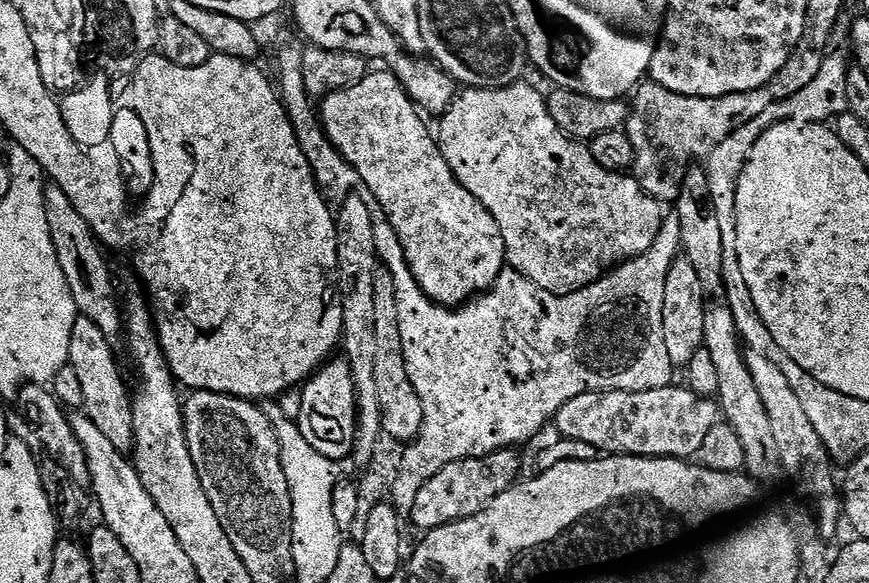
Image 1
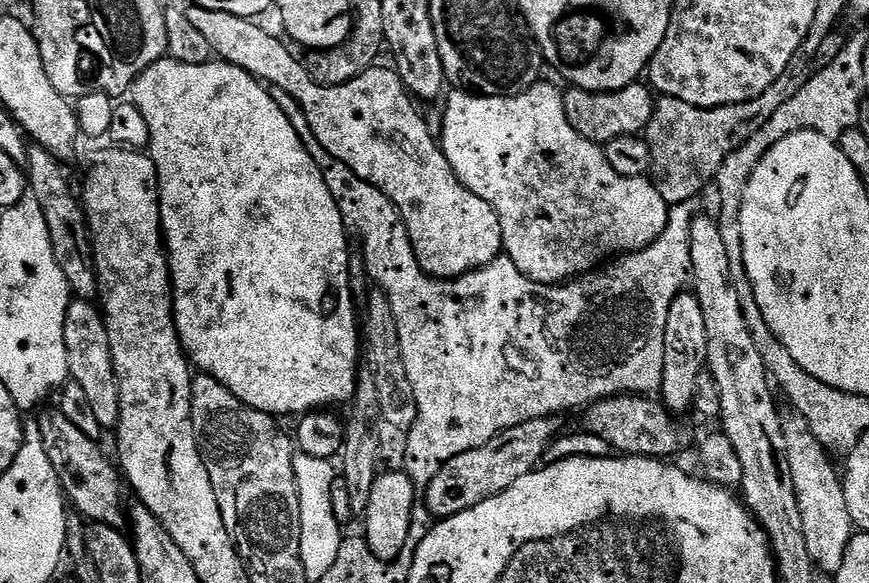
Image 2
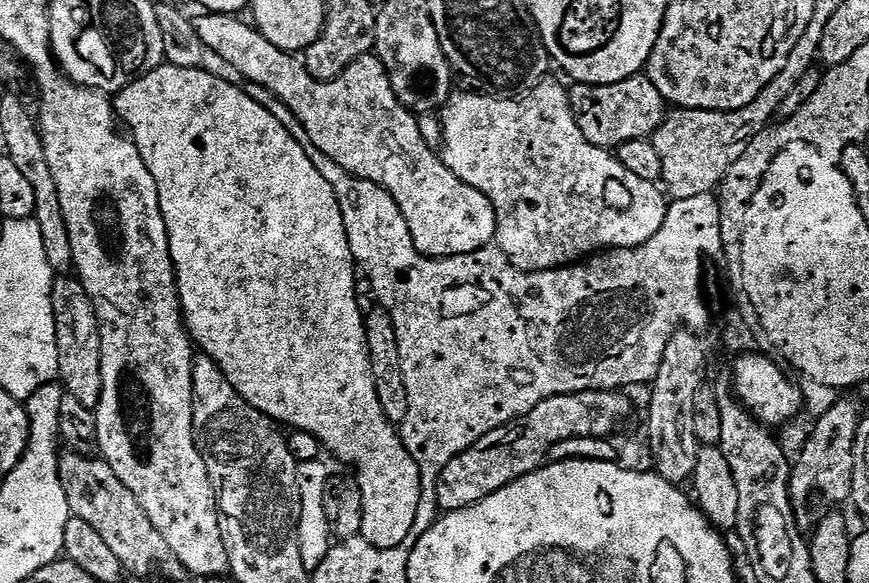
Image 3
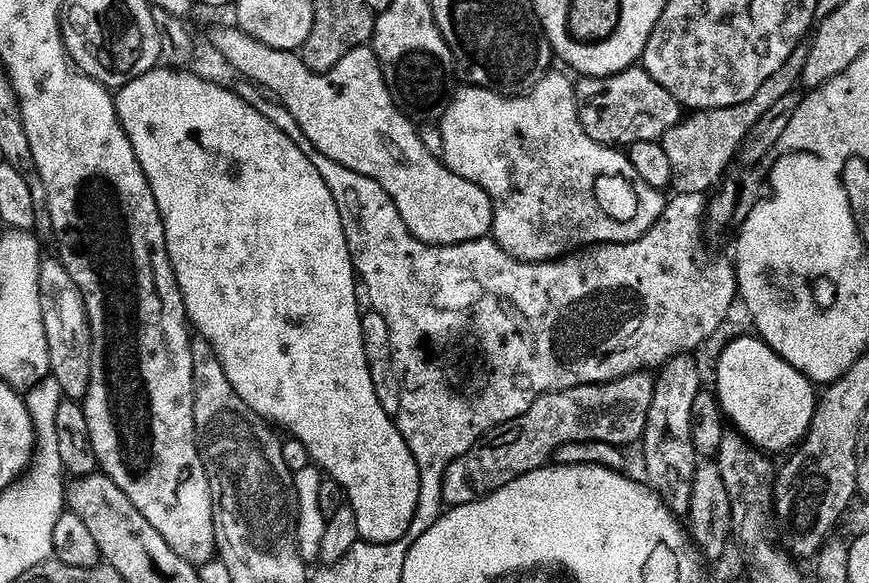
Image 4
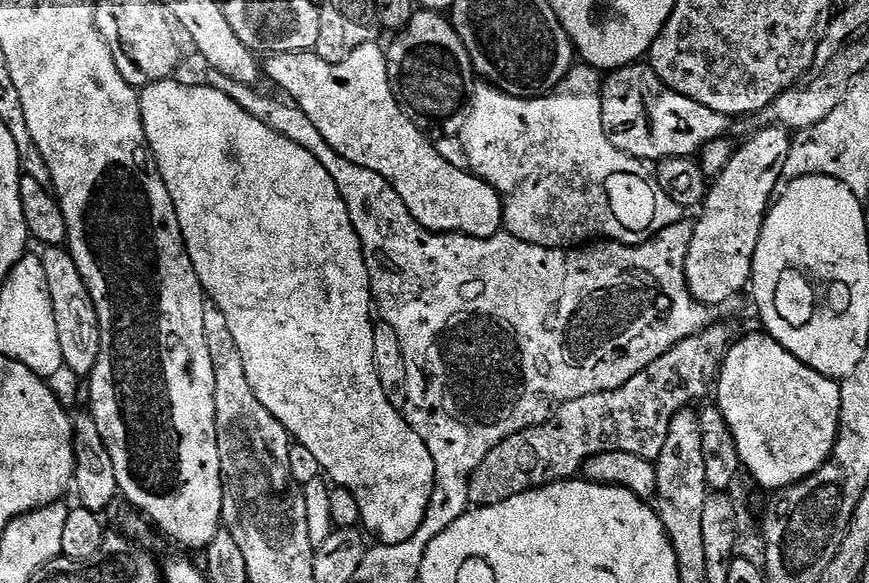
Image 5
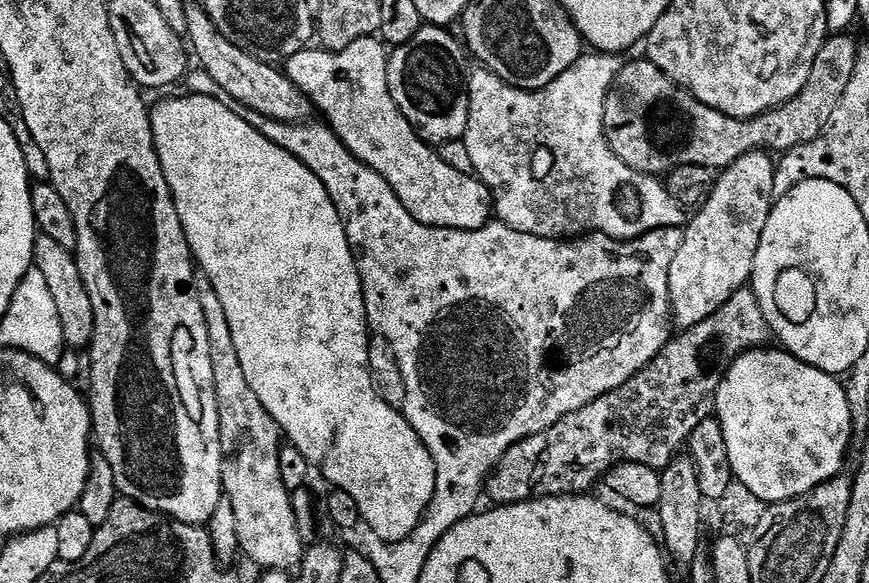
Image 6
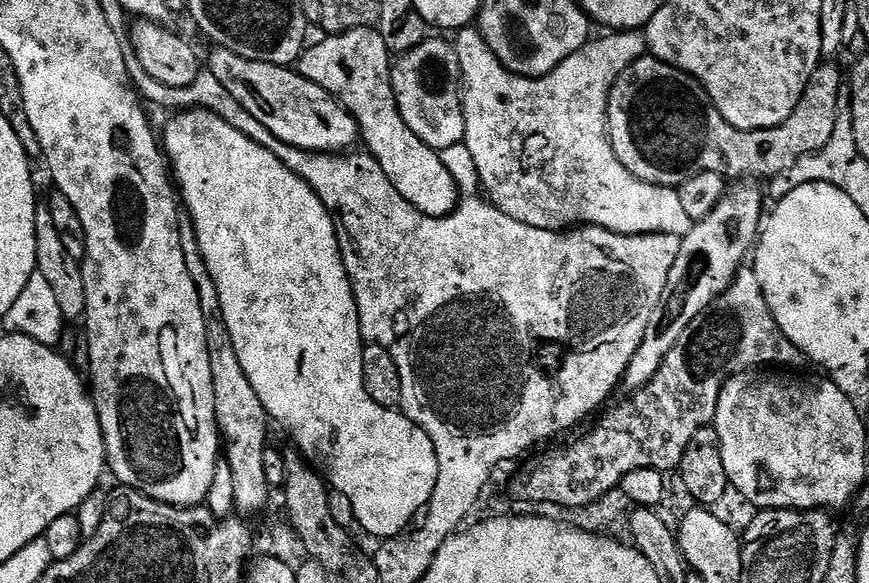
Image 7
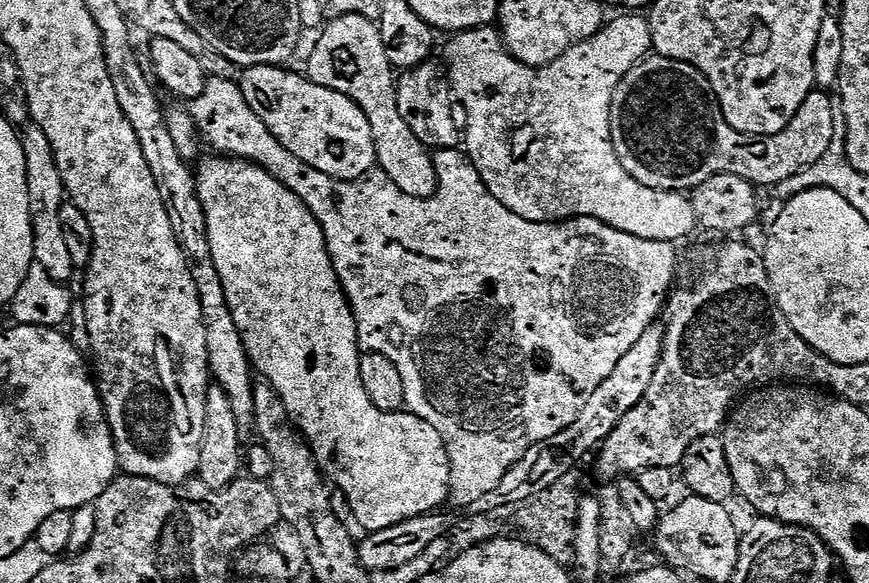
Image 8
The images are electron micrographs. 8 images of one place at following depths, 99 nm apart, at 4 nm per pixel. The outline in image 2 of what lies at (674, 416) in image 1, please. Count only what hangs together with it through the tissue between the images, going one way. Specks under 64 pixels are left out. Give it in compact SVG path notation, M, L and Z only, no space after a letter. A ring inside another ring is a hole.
M621 394L598 400L587 409L587 431L626 456L672 458L680 448L680 432L673 415L659 399L644 394Z

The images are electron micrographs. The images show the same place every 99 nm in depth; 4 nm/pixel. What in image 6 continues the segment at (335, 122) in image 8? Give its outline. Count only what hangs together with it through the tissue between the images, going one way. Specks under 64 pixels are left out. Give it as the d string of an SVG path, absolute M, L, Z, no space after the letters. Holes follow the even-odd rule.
M199 3L188 8L188 36L192 39L191 51L195 59L196 56L200 59L199 67L202 71L210 74L210 78L214 78L214 82L218 82L222 90L234 94L234 98L238 98L247 108L258 110L258 114L274 118L283 124L299 124L311 117L308 115L313 115L312 103L281 69L280 72L276 69L279 67L275 63L254 58L246 54L246 50L234 46L234 42L221 34L207 10Z

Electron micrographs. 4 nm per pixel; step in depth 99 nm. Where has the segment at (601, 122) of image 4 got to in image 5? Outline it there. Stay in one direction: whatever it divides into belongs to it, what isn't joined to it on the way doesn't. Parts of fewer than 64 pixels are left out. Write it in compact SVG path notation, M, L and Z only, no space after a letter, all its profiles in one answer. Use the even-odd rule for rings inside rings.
M637 62L635 64L627 64L625 68L617 68L611 73L612 76L603 81L602 91L600 97L602 98L602 126L606 130L606 134L610 138L612 145L618 150L625 152L627 156L632 156L635 160L641 162L659 162L668 157L695 157L697 154L704 151L704 147L710 142L715 140L725 139L729 135L728 131L731 130L734 124L733 117L723 116L714 110L710 110L706 106L702 106L698 102L694 102L690 98L686 98L682 94L678 94L670 86L666 86L666 82L662 82L662 78L658 78L658 74L647 63Z

